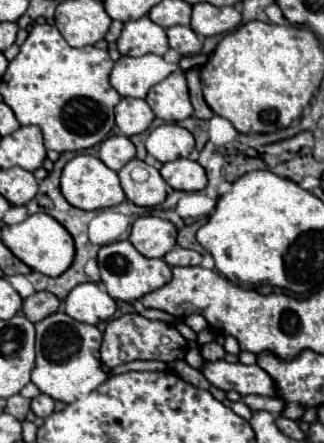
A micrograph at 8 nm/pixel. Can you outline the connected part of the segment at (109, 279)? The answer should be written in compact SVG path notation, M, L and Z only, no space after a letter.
M129 240L107 244L99 250L97 264L101 270L101 282L111 298L123 300L123 302L135 302L141 296L165 286L171 280L171 266L163 258L145 258L135 250L135 246Z

